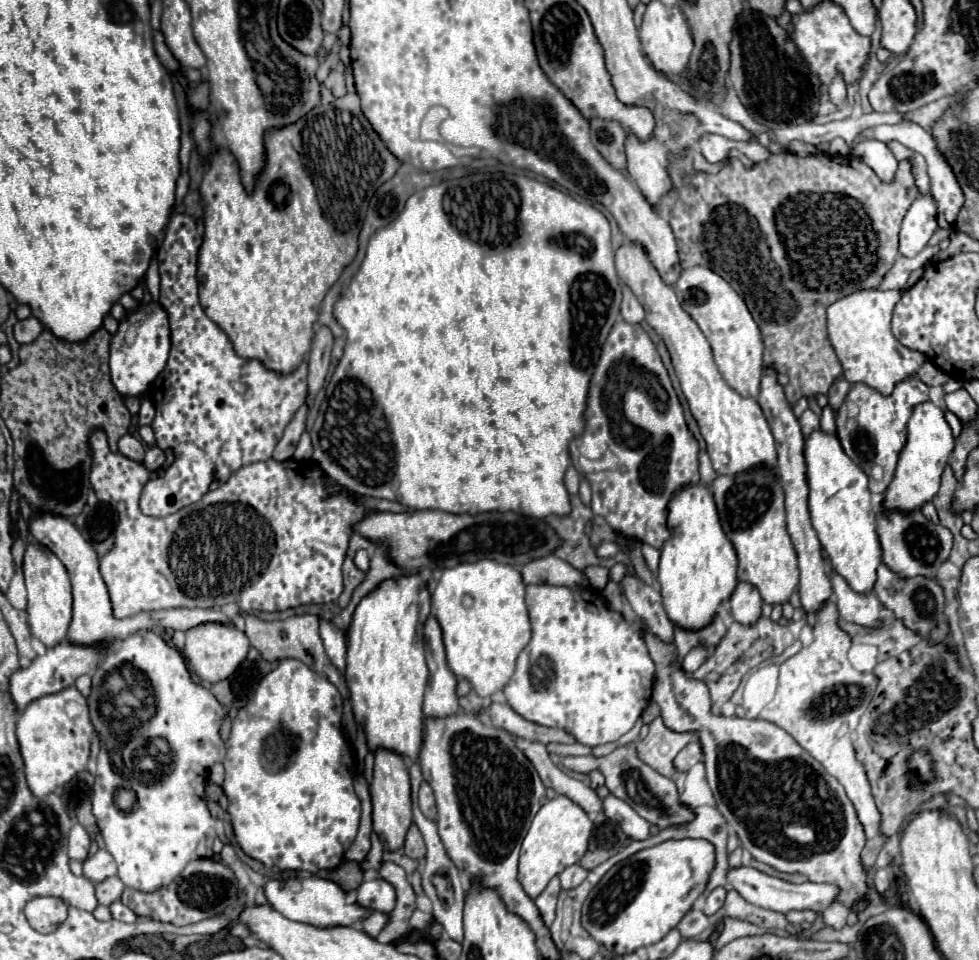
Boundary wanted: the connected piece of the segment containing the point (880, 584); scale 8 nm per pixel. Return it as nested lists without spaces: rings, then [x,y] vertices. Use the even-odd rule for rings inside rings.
[[[880,564],[878,566],[878,580],[874,584],[874,594],[910,630],[916,630],[922,636],[928,636],[928,640],[934,642],[934,644],[942,642],[946,638],[948,622],[944,618],[944,592],[942,592],[940,584],[934,578],[932,580],[928,580],[926,576],[902,578],[902,576],[896,576],[896,572],[892,572],[886,564]]]

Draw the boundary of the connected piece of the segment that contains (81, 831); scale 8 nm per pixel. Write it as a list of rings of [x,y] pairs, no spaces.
[[[74,824],[70,830],[70,840],[68,840],[68,856],[72,860],[84,862],[88,856],[88,848],[90,848],[90,836],[86,828],[82,828],[80,824]]]

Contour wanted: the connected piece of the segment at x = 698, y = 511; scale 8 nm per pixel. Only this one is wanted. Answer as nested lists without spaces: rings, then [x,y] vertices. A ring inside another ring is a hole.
[[[698,484],[682,488],[670,500],[668,518],[676,528],[660,552],[658,582],[662,604],[672,624],[682,630],[698,632],[714,622],[720,604],[732,596],[732,588],[738,584],[736,552],[720,526],[716,504],[708,486]]]

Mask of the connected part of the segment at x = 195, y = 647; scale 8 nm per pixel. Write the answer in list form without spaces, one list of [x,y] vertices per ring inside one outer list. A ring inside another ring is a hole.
[[[200,624],[186,632],[186,646],[182,654],[198,678],[202,678],[208,684],[216,684],[230,678],[236,672],[236,668],[244,662],[248,650],[250,650],[250,642],[238,626]]]

